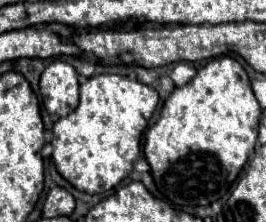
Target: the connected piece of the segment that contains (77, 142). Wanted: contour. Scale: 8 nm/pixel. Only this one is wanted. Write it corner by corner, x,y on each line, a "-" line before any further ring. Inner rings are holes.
101,74
101,76
89,78
85,84
81,84
79,106
65,118
59,118
53,126
51,146
53,146
53,160
55,160
59,174
65,180
69,180
77,190
89,192
89,194
107,192
113,186
117,186
123,178
131,174
133,164
141,154
141,136
157,104
159,104
157,92
139,80
131,80
119,74

